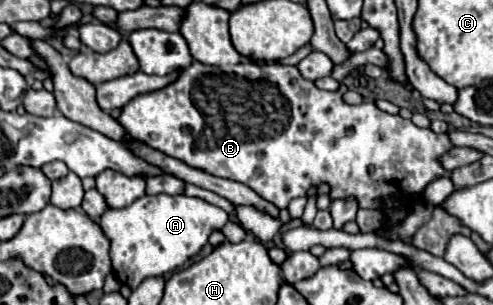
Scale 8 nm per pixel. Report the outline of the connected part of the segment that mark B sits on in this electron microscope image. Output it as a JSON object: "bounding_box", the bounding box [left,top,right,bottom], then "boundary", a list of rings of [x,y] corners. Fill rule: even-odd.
{"bounding_box":[119,62,455,230],"boundary":[[[193,62],[169,88],[135,96],[125,104],[119,122],[133,138],[173,158],[185,160],[185,164],[193,168],[243,182],[279,208],[287,208],[289,200],[305,196],[309,188],[325,182],[331,188],[331,200],[355,198],[359,208],[381,210],[387,218],[381,230],[391,230],[409,216],[409,204],[405,200],[421,198],[433,180],[451,176],[451,170],[443,168],[439,158],[455,146],[447,134],[417,128],[411,120],[379,110],[375,102],[365,100],[359,106],[349,106],[343,102],[347,90],[344,84],[337,92],[319,90],[311,80],[301,76],[297,66],[257,66],[253,62],[207,66]],[[387,200],[393,200],[395,206],[389,208]]]}

